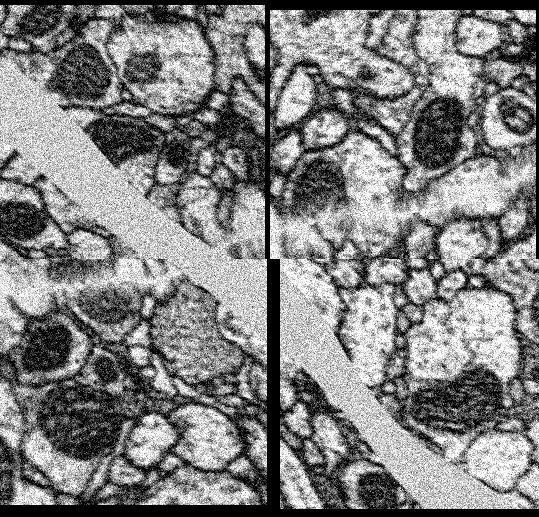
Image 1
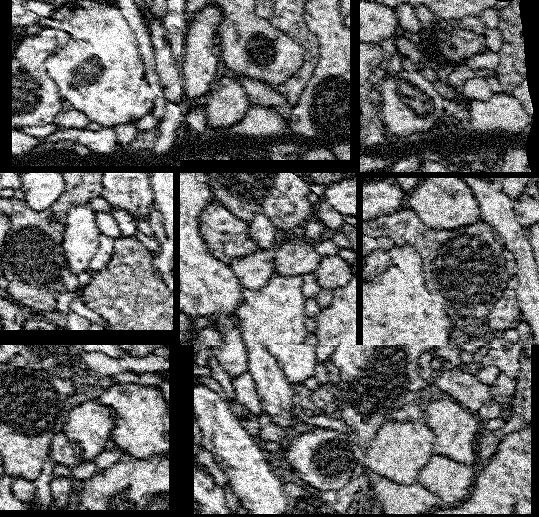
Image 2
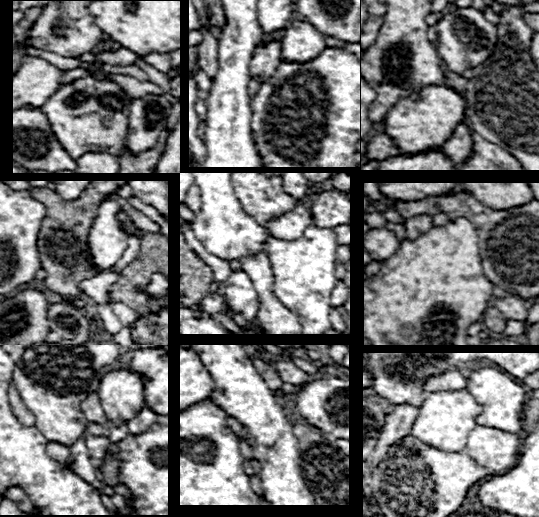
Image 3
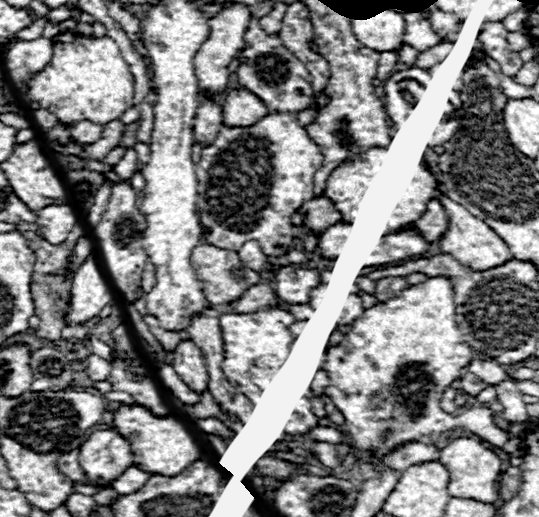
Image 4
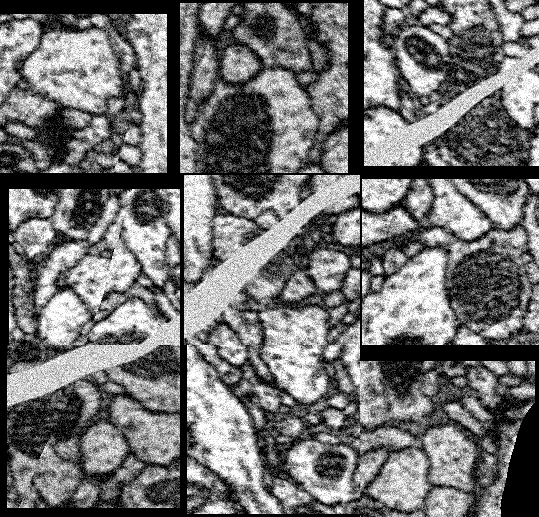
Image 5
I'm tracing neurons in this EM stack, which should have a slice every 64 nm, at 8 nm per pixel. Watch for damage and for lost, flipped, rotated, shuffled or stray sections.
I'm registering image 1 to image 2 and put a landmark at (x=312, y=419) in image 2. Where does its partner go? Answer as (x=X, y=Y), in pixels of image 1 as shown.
(x=359, y=451)

